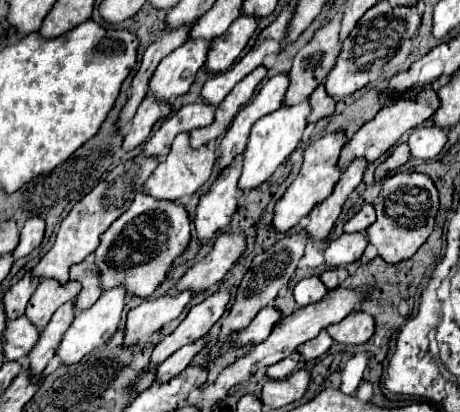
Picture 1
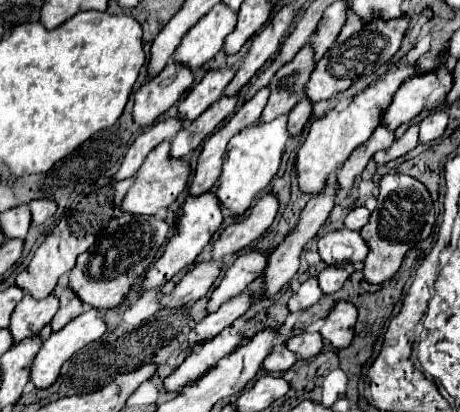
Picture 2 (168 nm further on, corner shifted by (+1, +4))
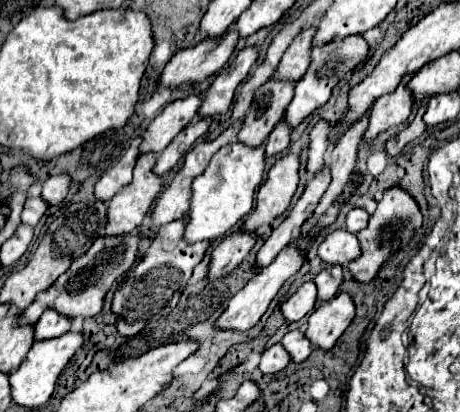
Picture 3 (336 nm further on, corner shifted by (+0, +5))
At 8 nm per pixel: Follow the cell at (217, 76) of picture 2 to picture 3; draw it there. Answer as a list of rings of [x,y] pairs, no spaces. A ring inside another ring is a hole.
[[[186,96],[182,100],[170,102],[144,130],[142,134],[142,144],[140,144],[140,154],[148,152],[162,152],[172,138],[196,118],[198,106],[202,104],[200,96]]]

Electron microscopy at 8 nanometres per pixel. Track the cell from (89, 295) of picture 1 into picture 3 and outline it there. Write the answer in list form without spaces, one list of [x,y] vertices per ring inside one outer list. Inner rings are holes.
[[[44,312],[34,326],[34,340],[50,340],[64,336],[70,330],[70,320],[56,316],[56,312]]]

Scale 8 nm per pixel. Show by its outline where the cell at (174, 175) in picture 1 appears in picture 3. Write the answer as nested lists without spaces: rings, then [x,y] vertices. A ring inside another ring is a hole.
[[[152,152],[140,156],[134,166],[132,184],[106,202],[108,222],[102,236],[120,236],[132,232],[152,210],[156,196],[160,196],[160,192],[164,190],[162,178],[152,172],[154,158],[156,154]]]

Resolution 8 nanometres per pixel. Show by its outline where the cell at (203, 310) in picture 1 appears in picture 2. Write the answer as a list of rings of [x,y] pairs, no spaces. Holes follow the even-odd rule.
[[[249,251],[249,255],[241,255],[225,273],[221,283],[211,293],[211,299],[207,301],[207,313],[215,313],[225,301],[239,295],[257,275],[261,275],[263,265],[267,263],[267,255]]]

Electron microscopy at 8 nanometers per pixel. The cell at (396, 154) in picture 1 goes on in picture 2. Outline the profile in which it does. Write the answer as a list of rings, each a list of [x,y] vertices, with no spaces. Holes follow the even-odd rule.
[[[411,125],[399,139],[393,141],[393,145],[389,149],[375,153],[373,159],[375,159],[377,165],[385,165],[385,163],[395,161],[395,159],[403,157],[405,153],[413,151],[417,145],[419,145],[419,127],[417,125]]]

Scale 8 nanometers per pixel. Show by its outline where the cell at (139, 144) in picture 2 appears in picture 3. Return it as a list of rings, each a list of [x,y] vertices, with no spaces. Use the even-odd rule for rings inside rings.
[[[134,138],[128,150],[118,160],[118,164],[114,164],[106,174],[102,174],[102,178],[94,186],[96,200],[108,202],[114,194],[118,194],[124,186],[132,182],[132,170],[138,160],[138,146],[140,146],[140,138]]]

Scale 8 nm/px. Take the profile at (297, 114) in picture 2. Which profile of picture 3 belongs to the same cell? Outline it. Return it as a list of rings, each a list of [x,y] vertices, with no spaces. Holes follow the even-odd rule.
[[[280,122],[280,124],[274,128],[274,132],[268,136],[264,156],[270,158],[270,156],[276,156],[276,154],[280,154],[282,150],[286,150],[288,144],[290,144],[290,132],[292,132],[292,128],[288,128],[288,126],[284,126],[284,122]]]

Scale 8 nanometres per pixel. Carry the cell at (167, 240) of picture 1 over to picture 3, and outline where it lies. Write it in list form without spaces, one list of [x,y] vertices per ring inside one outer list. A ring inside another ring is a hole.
[[[138,230],[130,232],[128,236],[114,236],[112,240],[98,238],[82,258],[74,260],[74,264],[56,280],[56,284],[52,284],[52,288],[40,292],[40,296],[36,296],[34,302],[26,310],[20,312],[18,326],[36,324],[46,308],[52,308],[52,310],[56,310],[58,314],[62,314],[66,318],[96,316],[102,310],[102,302],[104,302],[106,292],[120,278],[124,278],[126,272],[134,266],[136,252],[138,252],[138,242],[140,242]]]

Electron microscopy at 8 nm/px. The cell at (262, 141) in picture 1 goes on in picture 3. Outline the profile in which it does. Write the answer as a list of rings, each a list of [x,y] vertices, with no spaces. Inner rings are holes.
[[[230,142],[220,148],[208,168],[194,178],[192,182],[192,198],[190,208],[186,212],[188,224],[184,230],[184,240],[188,244],[202,240],[218,240],[230,232],[254,206],[256,188],[262,182],[264,174],[264,146],[260,148],[244,148],[244,144]]]

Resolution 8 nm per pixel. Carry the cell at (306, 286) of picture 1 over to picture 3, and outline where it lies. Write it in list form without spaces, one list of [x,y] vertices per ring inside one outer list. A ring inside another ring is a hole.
[[[304,282],[284,304],[280,304],[280,312],[288,322],[298,322],[306,314],[310,314],[316,306],[316,284]]]

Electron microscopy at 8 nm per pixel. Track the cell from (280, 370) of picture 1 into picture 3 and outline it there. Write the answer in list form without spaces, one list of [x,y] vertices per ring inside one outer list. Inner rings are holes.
[[[274,344],[262,352],[262,360],[260,360],[258,368],[262,374],[276,374],[276,372],[284,370],[288,366],[288,362],[290,362],[290,356],[284,350],[284,346]]]

